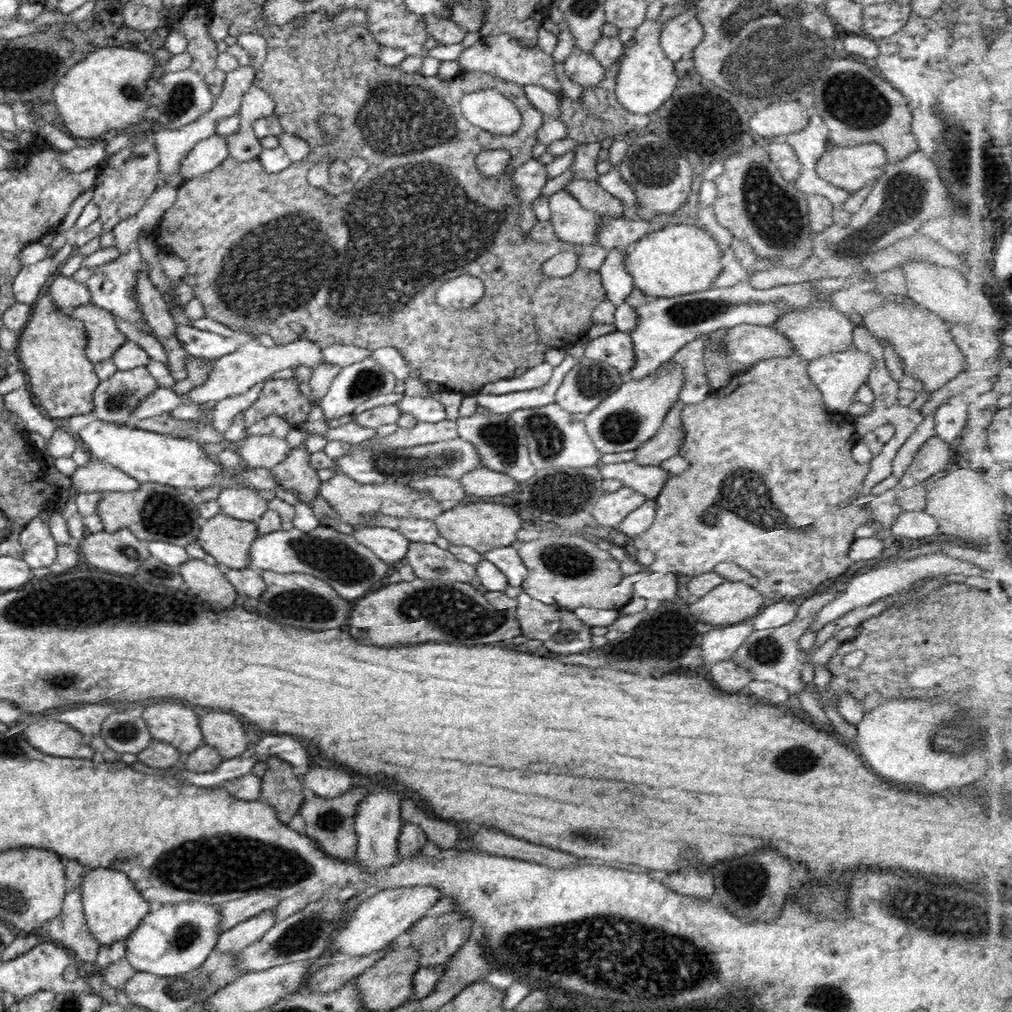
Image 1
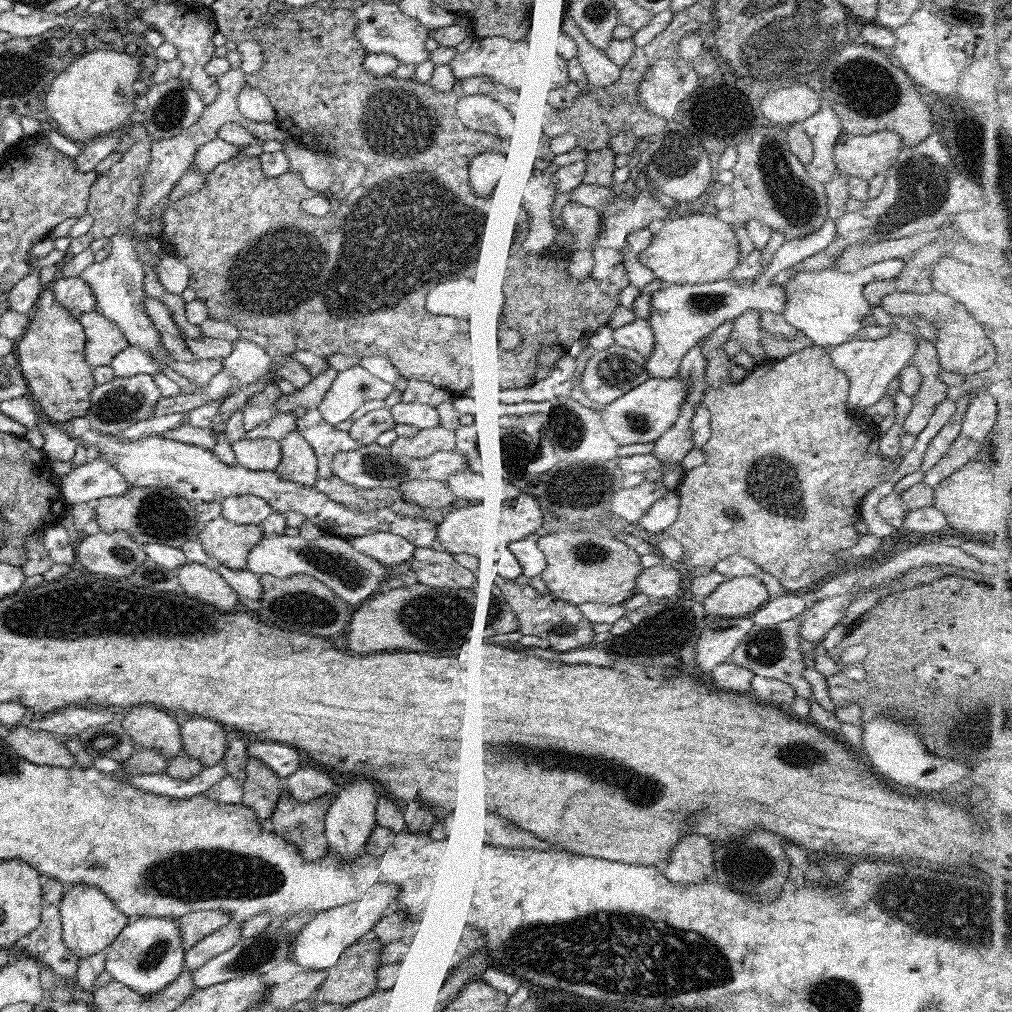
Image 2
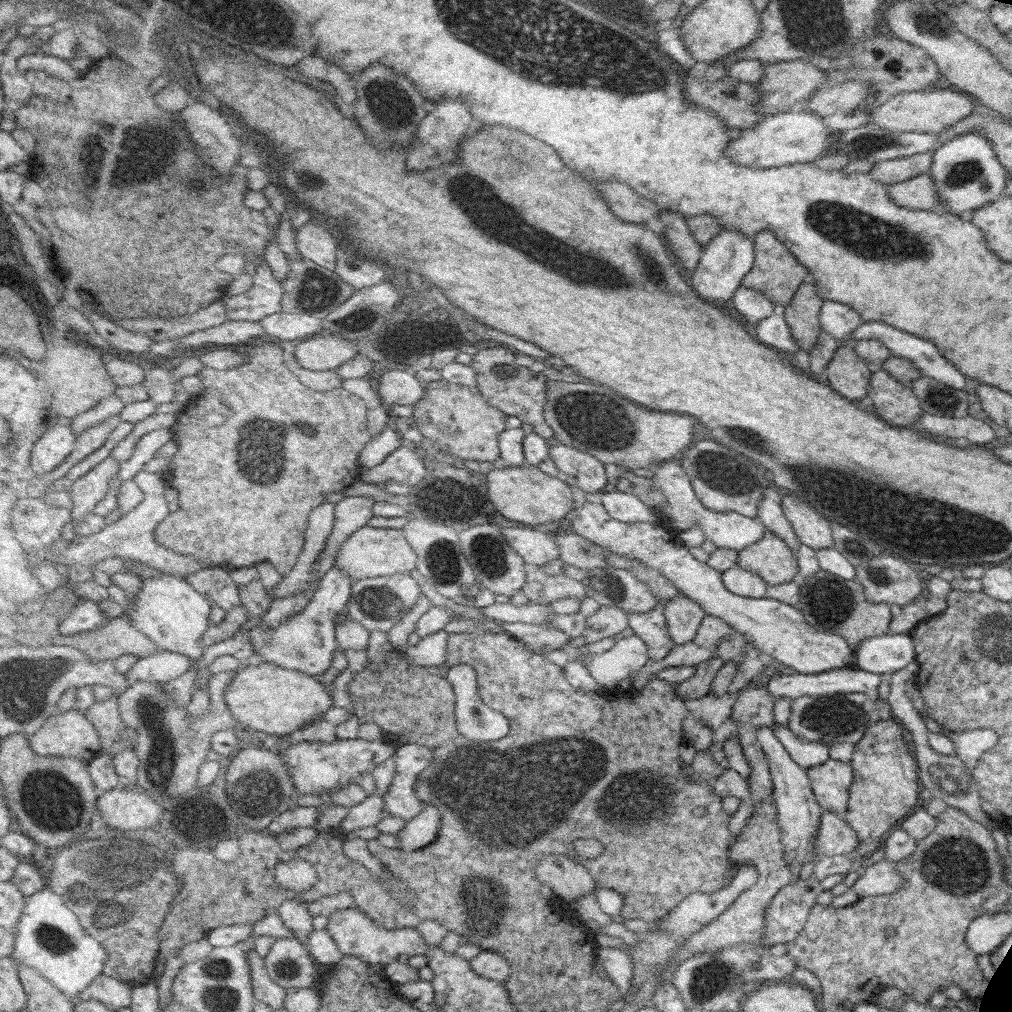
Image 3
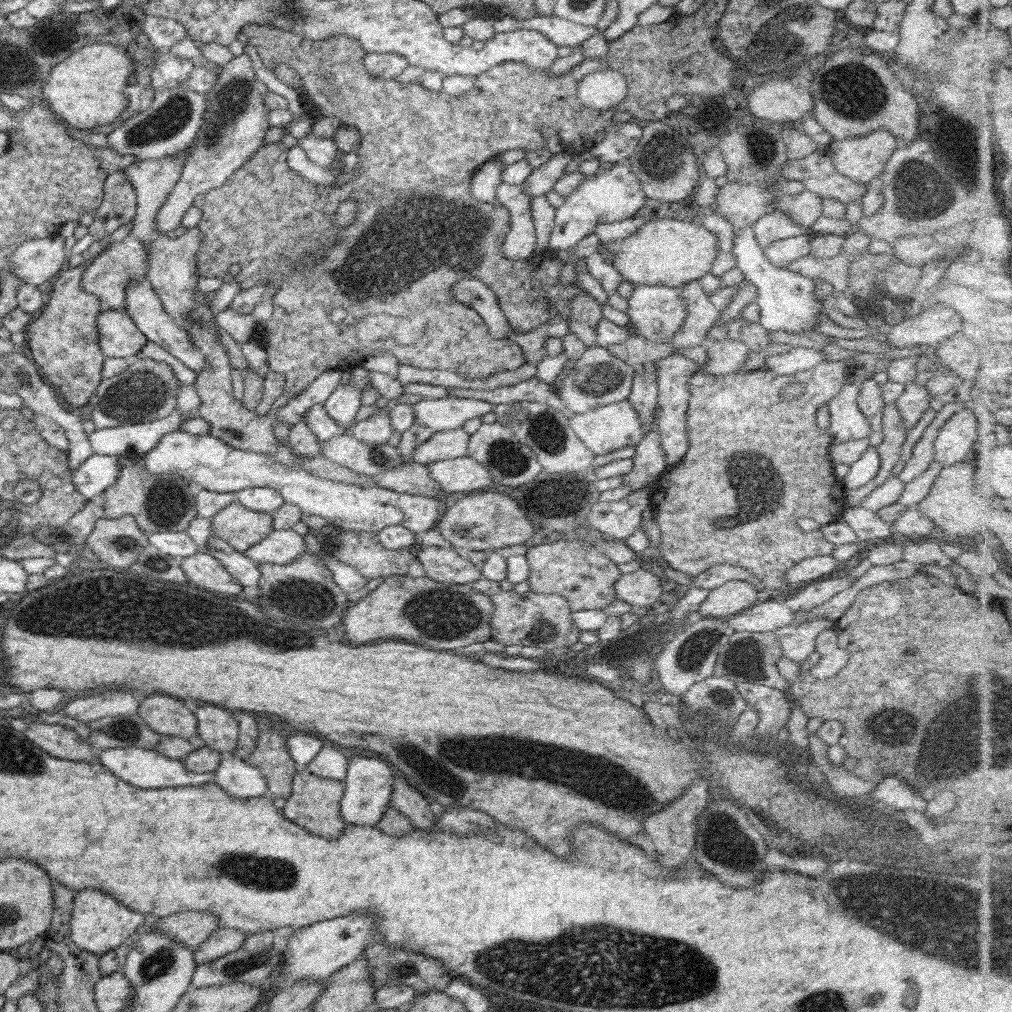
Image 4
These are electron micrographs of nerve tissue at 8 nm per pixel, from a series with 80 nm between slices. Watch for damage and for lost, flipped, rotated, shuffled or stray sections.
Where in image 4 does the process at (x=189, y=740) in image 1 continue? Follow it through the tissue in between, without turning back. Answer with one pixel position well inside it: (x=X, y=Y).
(x=169, y=717)

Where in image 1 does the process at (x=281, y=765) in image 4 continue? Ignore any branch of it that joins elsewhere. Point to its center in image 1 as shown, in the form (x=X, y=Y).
(x=282, y=786)

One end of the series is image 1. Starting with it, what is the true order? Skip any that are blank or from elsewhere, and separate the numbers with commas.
1, 2, 3, 4

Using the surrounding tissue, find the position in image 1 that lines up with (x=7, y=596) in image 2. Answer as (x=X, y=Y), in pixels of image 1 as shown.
(x=10, y=591)

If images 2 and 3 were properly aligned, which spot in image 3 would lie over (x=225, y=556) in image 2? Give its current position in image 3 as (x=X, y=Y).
(x=780, y=544)

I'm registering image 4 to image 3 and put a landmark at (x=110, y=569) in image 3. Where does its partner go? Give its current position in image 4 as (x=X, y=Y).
(x=867, y=332)

